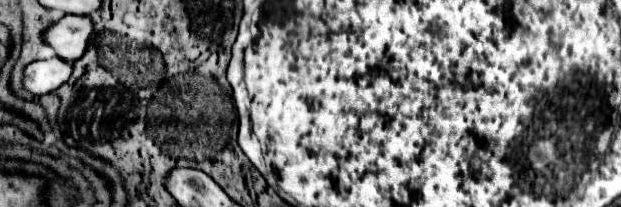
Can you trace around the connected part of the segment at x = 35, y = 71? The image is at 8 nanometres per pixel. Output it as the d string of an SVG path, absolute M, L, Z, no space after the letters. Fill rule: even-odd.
M57 57L45 61L33 61L23 69L23 87L33 95L45 95L61 87L69 79L71 63Z

